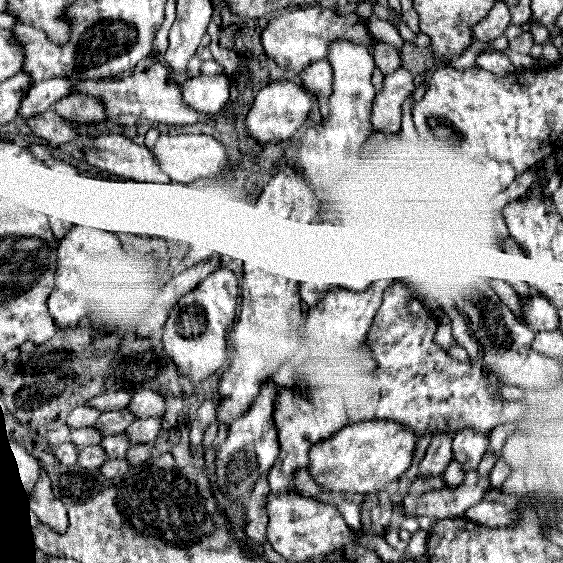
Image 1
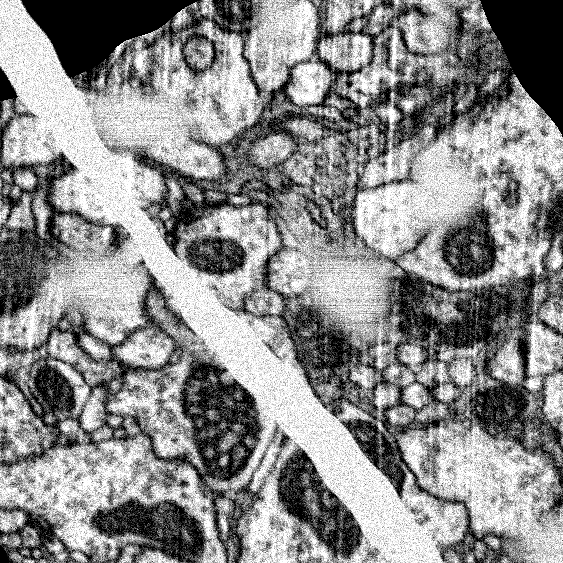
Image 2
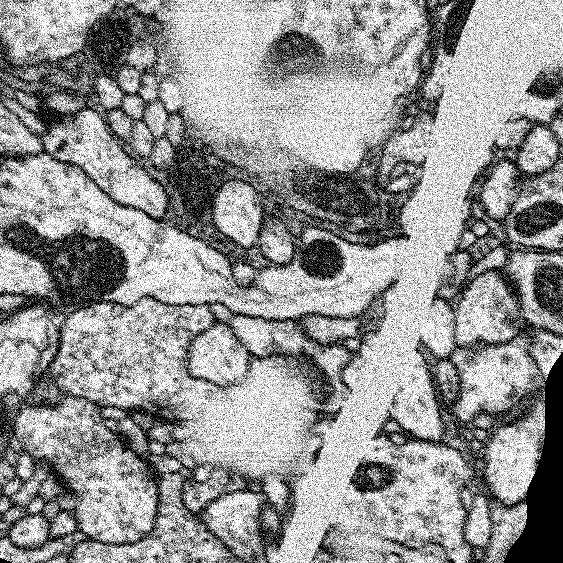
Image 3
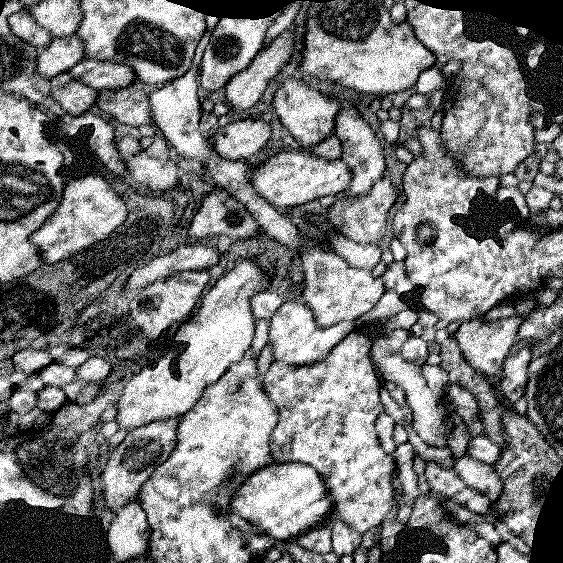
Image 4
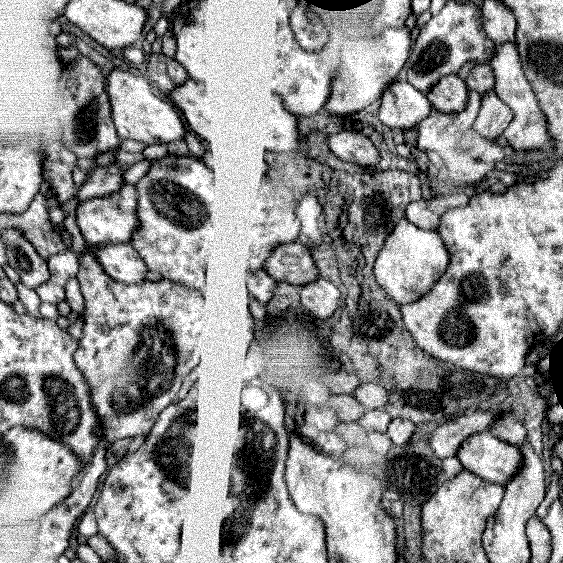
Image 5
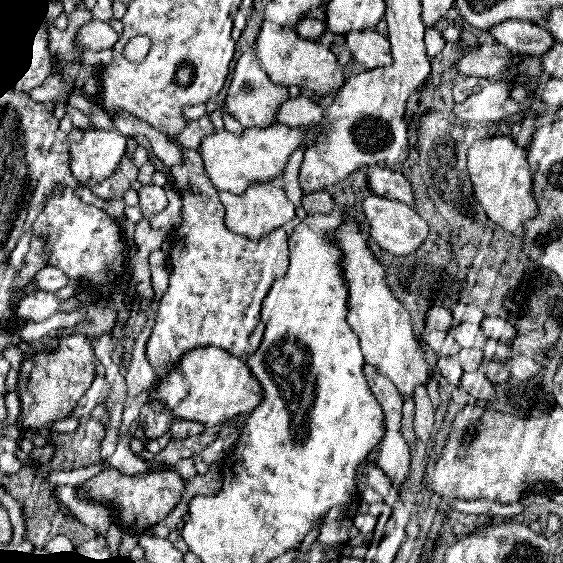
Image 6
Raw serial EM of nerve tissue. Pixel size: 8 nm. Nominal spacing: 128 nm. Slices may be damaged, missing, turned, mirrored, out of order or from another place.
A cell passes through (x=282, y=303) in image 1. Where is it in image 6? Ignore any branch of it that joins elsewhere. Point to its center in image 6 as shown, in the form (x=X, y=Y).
(x=386, y=342)

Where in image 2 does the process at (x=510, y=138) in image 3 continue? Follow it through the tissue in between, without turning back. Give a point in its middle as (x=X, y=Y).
(x=424, y=35)

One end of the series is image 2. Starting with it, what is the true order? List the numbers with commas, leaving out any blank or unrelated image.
2, 5, 3, 6, 4, 1

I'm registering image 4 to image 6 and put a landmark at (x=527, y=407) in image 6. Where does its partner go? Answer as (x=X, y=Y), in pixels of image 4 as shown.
(x=0, y=424)

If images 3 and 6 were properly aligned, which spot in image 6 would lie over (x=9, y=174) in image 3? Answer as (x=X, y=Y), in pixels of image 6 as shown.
(x=351, y=468)

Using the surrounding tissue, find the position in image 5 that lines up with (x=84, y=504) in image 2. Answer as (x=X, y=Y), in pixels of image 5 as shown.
(x=4, y=368)

